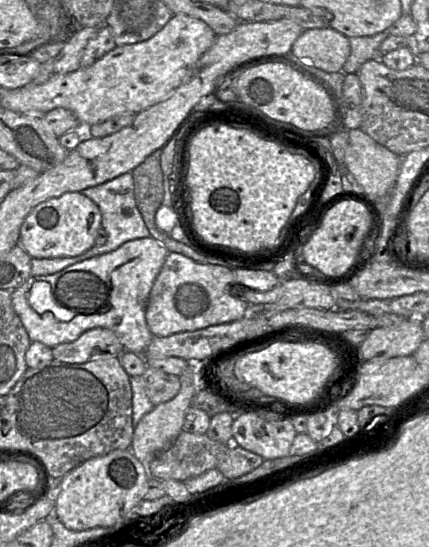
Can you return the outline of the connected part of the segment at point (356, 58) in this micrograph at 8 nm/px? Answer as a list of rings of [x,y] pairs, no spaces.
[[[385,30],[372,36],[349,38],[351,53],[342,67],[342,72],[344,74],[357,73],[366,61],[381,59],[380,45],[388,36],[388,31]]]

